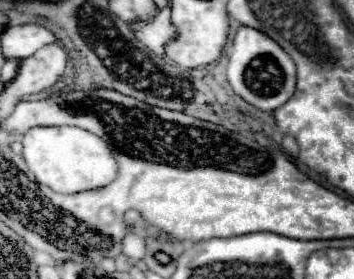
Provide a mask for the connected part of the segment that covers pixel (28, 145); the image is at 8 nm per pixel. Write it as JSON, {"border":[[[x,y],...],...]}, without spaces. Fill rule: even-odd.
{"border":[[[34,127],[22,135],[22,145],[22,157],[30,173],[54,193],[78,193],[104,187],[114,181],[118,171],[108,145],[100,137],[78,127]]]}

